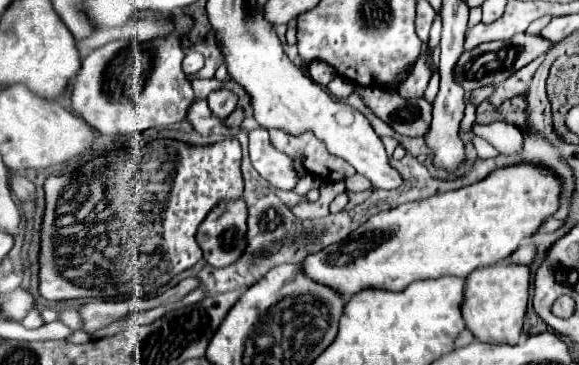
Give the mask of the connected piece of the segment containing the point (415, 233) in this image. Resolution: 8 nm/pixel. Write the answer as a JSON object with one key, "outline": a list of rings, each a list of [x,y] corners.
{"outline":[[[522,162],[506,168],[496,168],[484,180],[464,186],[460,190],[436,194],[424,200],[406,202],[394,210],[372,216],[364,226],[354,230],[346,240],[336,242],[322,252],[310,254],[302,266],[304,272],[320,284],[338,288],[342,296],[350,298],[362,288],[386,288],[392,292],[404,290],[416,280],[440,278],[440,276],[468,276],[472,270],[492,266],[506,260],[524,238],[532,238],[546,218],[550,218],[560,206],[562,180],[546,166]]]}

